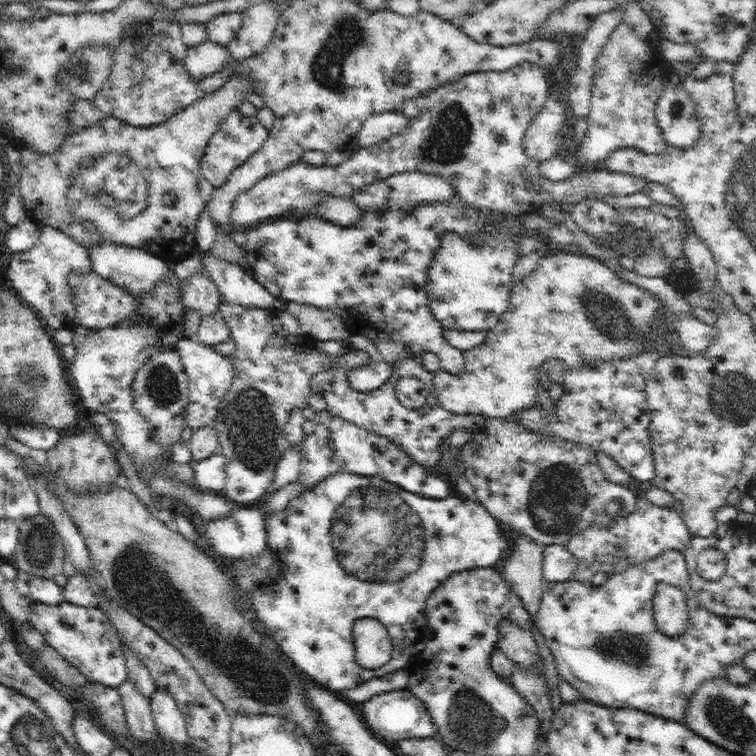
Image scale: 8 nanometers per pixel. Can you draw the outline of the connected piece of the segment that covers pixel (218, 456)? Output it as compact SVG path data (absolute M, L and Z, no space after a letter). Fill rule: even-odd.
M220 452L210 455L204 460L192 463L194 484L201 490L210 490L221 494L226 484L226 457Z

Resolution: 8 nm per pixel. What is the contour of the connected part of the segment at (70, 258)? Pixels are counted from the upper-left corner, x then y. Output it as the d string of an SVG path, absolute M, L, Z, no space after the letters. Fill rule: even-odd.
M44 225L38 242L26 252L12 252L12 262L8 268L8 278L22 300L32 308L50 330L68 329L72 331L78 324L72 292L69 292L68 273L88 273L93 271L87 248L54 226Z

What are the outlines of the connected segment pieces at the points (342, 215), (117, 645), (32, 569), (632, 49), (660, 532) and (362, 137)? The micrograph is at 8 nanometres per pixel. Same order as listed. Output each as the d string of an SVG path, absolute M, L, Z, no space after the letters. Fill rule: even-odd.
M330 196L316 208L316 216L336 225L349 227L360 222L362 210L352 202L350 196L348 198Z
M35 601L28 612L27 622L36 627L45 642L76 666L90 682L118 688L127 680L125 657L122 652L122 641L110 622L110 617L102 608L84 607L62 602L58 606L48 606Z
M42 514L26 518L19 524L19 542L15 548L15 561L19 570L37 577L54 579L59 572L63 572L65 550L58 531L52 526L49 518Z
M623 22L612 30L598 55L593 64L591 105L586 118L588 128L577 151L582 164L606 159L610 153L620 149L664 154L669 144L658 125L655 108L672 66L662 56L658 41L642 39L634 27Z
M646 497L638 498L636 510L618 516L610 526L594 524L581 533L571 536L565 544L565 549L577 560L577 569L573 580L590 580L598 571L606 574L622 572L624 568L642 564L660 556L666 550L686 550L690 546L692 534L686 526L678 506L664 507L650 502Z
M402 111L381 112L365 119L352 142L356 148L370 147L398 134L408 124L409 119Z

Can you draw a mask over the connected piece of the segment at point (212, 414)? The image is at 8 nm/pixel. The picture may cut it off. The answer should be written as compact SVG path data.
M180 339L176 342L175 348L180 353L180 358L189 380L189 404L186 406L184 414L186 425L192 427L192 432L206 425L214 425L217 418L218 405L222 402L232 384L232 380L234 380L234 363L232 363L232 359L224 354L220 354L214 347L203 345L199 340L194 339Z

